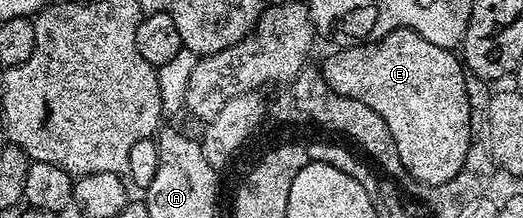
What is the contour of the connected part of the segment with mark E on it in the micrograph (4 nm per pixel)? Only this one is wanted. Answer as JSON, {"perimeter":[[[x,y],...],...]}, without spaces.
{"perimeter":[[[407,27],[390,31],[383,39],[373,43],[343,47],[335,52],[335,55],[327,57],[326,64],[321,64],[322,76],[336,93],[352,97],[353,101],[363,102],[384,119],[400,155],[403,172],[407,176],[410,174],[416,182],[423,183],[427,189],[452,181],[452,177],[460,173],[472,142],[472,108],[469,105],[468,89],[465,88],[466,71],[463,60],[451,48],[432,45],[432,41],[424,41],[420,33]]]}

